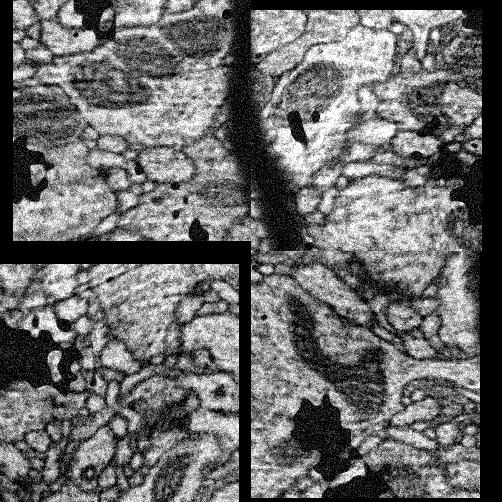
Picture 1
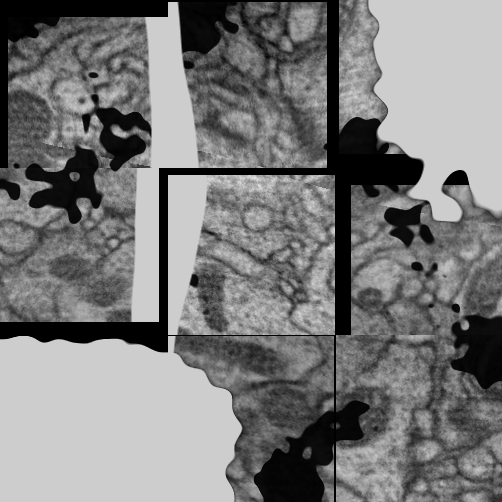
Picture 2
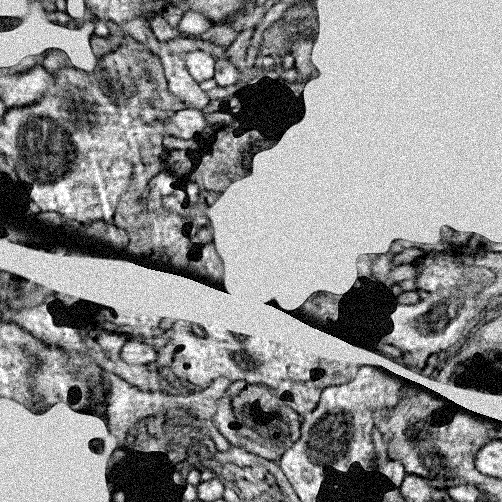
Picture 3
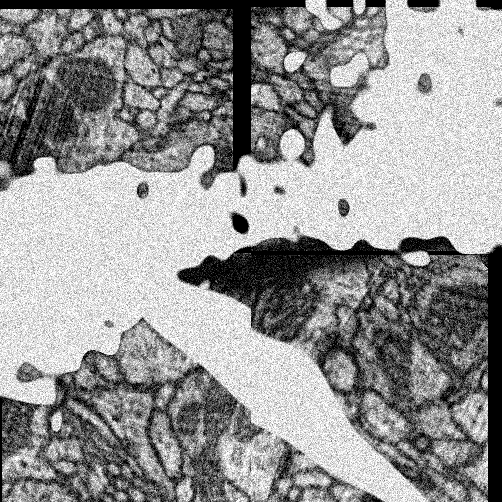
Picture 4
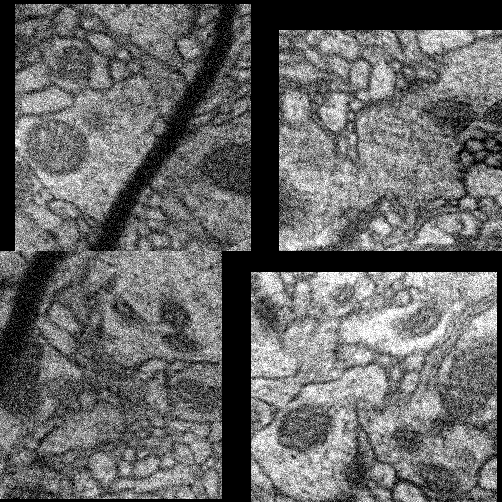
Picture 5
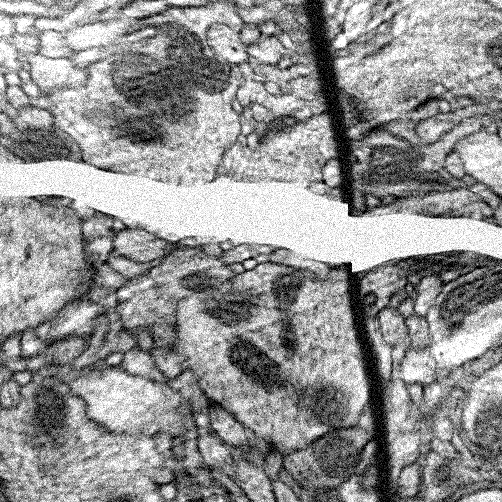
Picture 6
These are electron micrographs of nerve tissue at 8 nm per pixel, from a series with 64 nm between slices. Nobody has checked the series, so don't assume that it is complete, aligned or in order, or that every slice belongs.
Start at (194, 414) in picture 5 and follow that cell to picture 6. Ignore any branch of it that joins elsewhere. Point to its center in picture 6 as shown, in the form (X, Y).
(333, 461)

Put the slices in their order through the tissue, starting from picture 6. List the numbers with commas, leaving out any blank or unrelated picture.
6, 2, 4, 1, 3, 5

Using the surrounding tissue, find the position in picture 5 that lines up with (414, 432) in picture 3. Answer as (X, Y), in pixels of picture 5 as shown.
(406, 440)

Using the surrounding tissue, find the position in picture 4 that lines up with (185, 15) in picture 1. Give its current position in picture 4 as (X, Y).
(74, 58)

